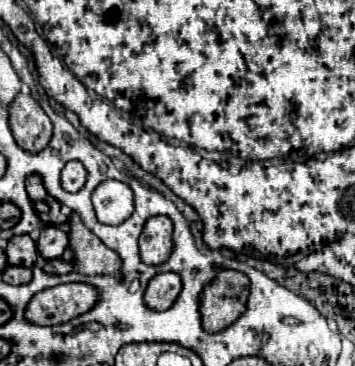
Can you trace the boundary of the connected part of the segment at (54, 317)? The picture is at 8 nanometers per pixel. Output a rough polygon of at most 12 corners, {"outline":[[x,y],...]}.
{"outline":[[59,284],[33,296],[25,314],[55,326],[89,312],[91,284]]}

